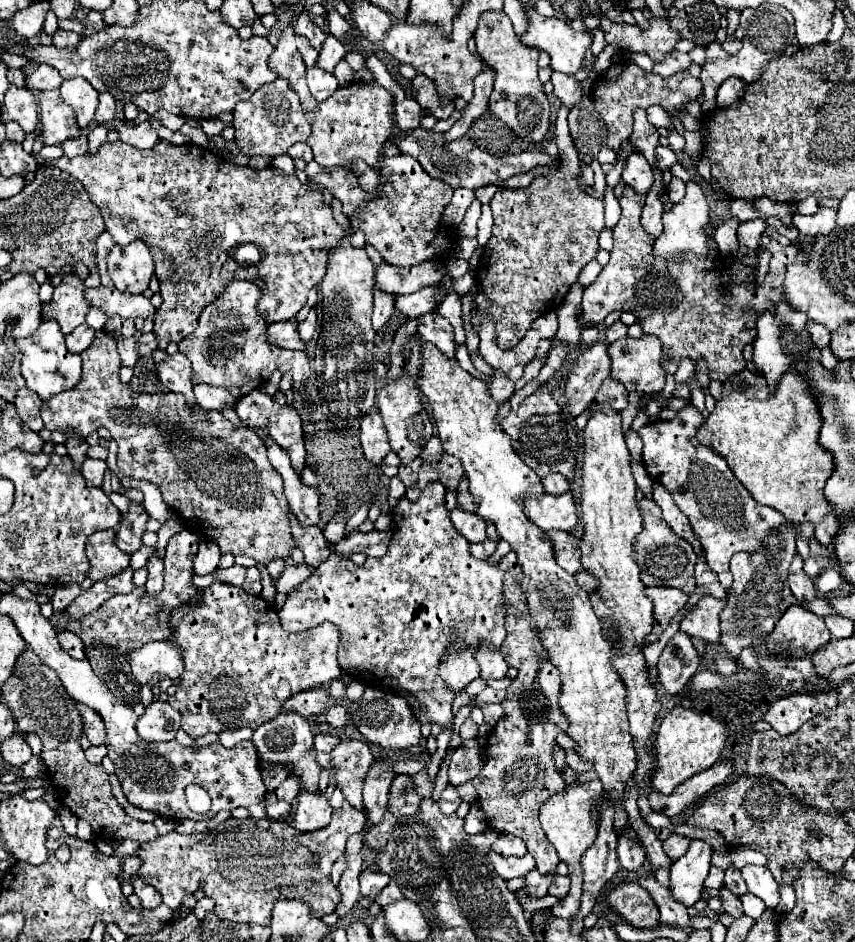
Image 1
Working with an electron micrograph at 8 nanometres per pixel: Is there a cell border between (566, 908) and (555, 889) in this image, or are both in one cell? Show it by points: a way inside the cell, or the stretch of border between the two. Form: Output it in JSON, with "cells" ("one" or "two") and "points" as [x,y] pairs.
{"cells":"two","points":[[560,899],[567,897],[567,894],[569,894],[571,889],[571,881],[573,880]]}

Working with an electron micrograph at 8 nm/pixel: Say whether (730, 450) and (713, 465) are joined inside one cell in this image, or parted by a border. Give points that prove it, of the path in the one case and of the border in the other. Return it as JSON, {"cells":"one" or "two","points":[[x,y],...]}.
{"cells":"two","points":[[699,441],[707,446],[707,448],[713,449],[713,452],[717,452],[721,458],[724,458],[735,478],[739,480]]}

